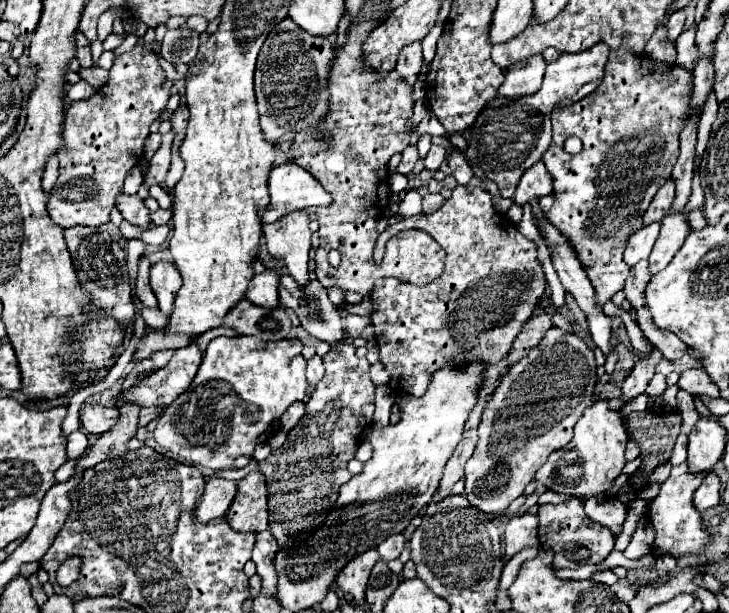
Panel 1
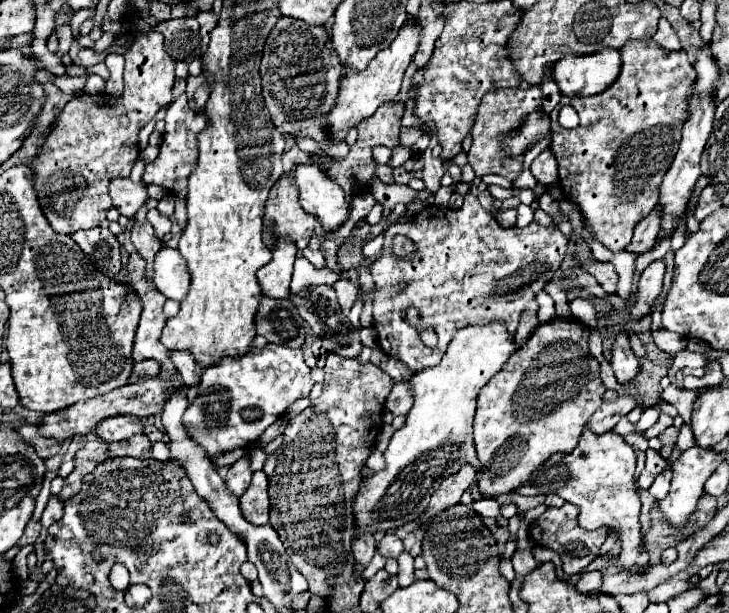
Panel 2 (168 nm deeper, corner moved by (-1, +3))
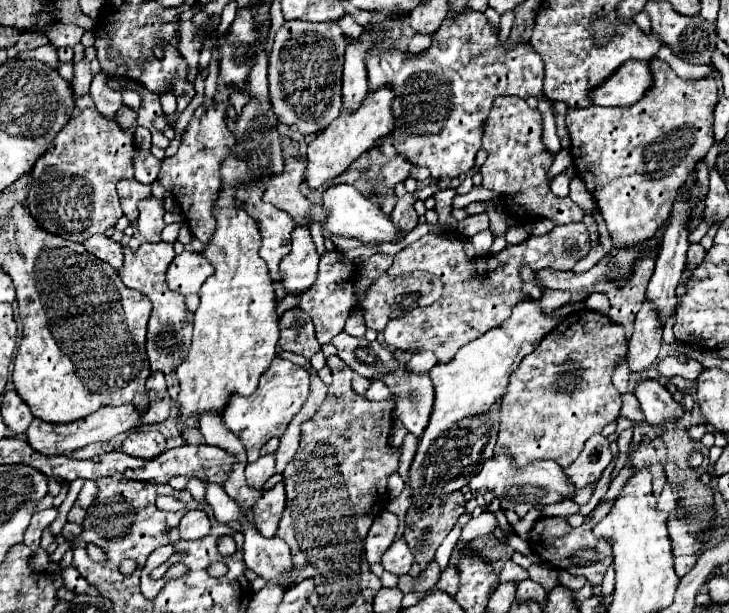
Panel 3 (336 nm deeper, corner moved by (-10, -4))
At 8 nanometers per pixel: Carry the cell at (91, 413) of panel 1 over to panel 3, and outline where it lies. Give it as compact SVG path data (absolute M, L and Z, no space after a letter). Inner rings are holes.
M134 430L122 442L120 450L134 458L152 460L152 458L160 456L160 452L166 450L166 438L154 430Z

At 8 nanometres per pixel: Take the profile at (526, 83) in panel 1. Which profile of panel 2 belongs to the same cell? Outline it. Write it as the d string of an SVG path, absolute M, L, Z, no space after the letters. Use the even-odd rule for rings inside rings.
M531 85L529 89L495 89L493 93L487 93L487 97L483 97L483 103L479 107L479 115L477 115L477 121L475 121L475 127L471 131L471 137L473 137L473 143L471 143L471 149L467 153L469 157L469 165L475 169L475 175L477 177L483 177L487 173L495 173L495 175L501 175L505 179L517 179L519 171L521 171L521 163L523 159L507 159L503 157L505 153L501 151L499 143L497 143L497 135L499 133L511 133L515 131L521 121L525 119L527 113L535 111L539 105L541 105L541 87L539 85Z

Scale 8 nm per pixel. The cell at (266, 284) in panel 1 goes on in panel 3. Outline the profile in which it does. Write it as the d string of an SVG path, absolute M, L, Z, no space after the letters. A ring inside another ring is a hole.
M310 228L292 230L292 252L280 262L282 284L290 294L300 294L316 280L320 256L310 236Z

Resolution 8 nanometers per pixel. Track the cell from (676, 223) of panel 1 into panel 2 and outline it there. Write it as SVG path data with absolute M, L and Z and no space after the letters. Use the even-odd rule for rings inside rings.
M659 259L659 261L653 261L645 271L643 275L639 277L639 285L637 285L637 299L633 303L633 309L631 309L631 317L639 319L647 313L651 313L651 303L653 299L661 293L661 287L663 287L663 277L665 277L665 261Z

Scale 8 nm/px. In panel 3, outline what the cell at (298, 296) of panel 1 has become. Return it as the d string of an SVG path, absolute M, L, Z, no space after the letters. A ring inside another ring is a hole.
M340 332L332 344L338 348L338 356L360 376L368 380L382 380L388 388L390 394L396 396L396 408L394 414L396 418L402 420L408 432L416 434L418 438L422 436L424 428L428 426L428 416L432 414L432 380L428 374L414 374L414 372L404 372L404 364L394 358L394 354L388 348L382 348L378 342L368 342L366 338L354 338L348 336L346 332Z

